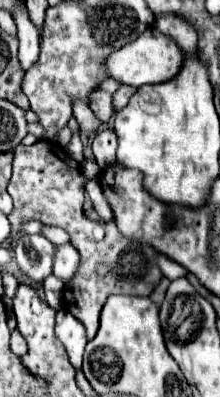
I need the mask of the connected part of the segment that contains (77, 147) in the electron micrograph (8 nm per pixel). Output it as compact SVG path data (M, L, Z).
M72 117L68 124L72 128L73 136L70 143L65 147L67 156L77 162L82 162L84 159L83 144L78 133L79 125L75 117Z

